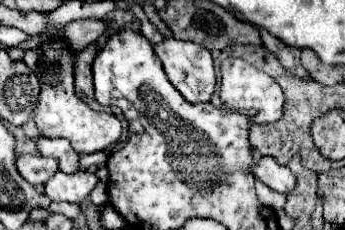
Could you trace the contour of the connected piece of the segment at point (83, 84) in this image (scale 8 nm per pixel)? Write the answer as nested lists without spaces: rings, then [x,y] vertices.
[[[89,44],[87,48],[83,48],[79,52],[79,58],[77,58],[77,64],[75,64],[75,92],[93,110],[112,113],[121,121],[124,121],[124,116],[119,108],[101,106],[95,100],[95,94],[93,94],[93,60],[95,60],[97,52],[99,52],[97,44]]]

